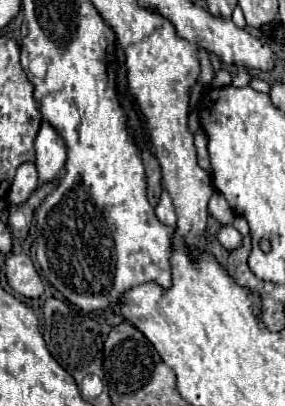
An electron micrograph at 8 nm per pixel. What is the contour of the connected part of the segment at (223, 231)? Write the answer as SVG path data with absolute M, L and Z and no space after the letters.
M223 225L221 229L219 229L219 233L217 233L217 241L225 247L225 249L235 249L235 247L239 247L241 245L241 235L239 235L239 231L235 229L235 227L231 227L231 225Z

